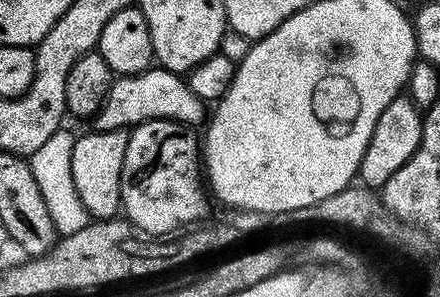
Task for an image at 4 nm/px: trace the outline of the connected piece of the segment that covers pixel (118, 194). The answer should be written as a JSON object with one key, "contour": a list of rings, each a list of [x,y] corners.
{"contour":[[[117,129],[116,131],[104,131],[103,133],[95,133],[93,131],[87,131],[83,137],[79,136],[75,140],[72,147],[72,183],[76,183],[76,195],[80,195],[80,203],[84,203],[84,207],[90,213],[91,218],[108,221],[119,216],[122,208],[122,192],[120,191],[120,171],[124,171],[124,151],[128,151],[128,139],[130,138],[129,132],[124,129]]]}

